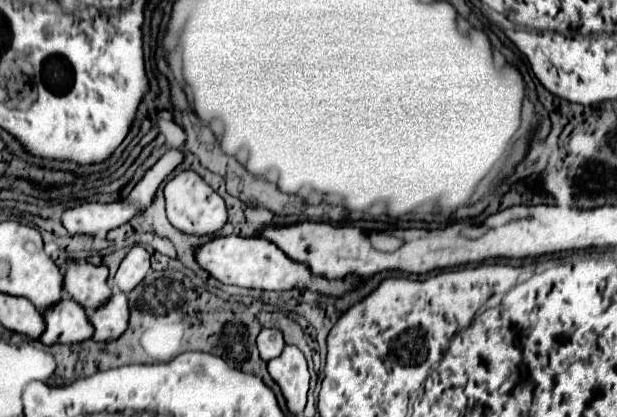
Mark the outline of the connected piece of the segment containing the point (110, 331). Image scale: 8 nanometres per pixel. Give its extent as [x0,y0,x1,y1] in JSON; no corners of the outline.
[89,293,129,341]

